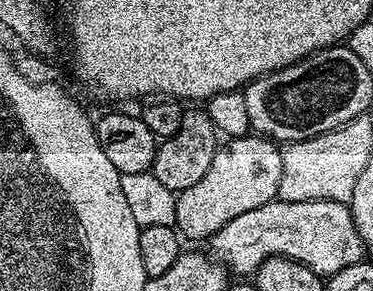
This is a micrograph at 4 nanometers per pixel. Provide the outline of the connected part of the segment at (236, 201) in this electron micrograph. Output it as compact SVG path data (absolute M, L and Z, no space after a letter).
M260 135L226 140L218 148L215 159L211 159L207 175L195 187L187 187L187 191L177 194L175 228L178 234L185 239L208 242L231 219L246 211L255 211L263 203L278 200L279 179L283 179L283 159L278 142Z

